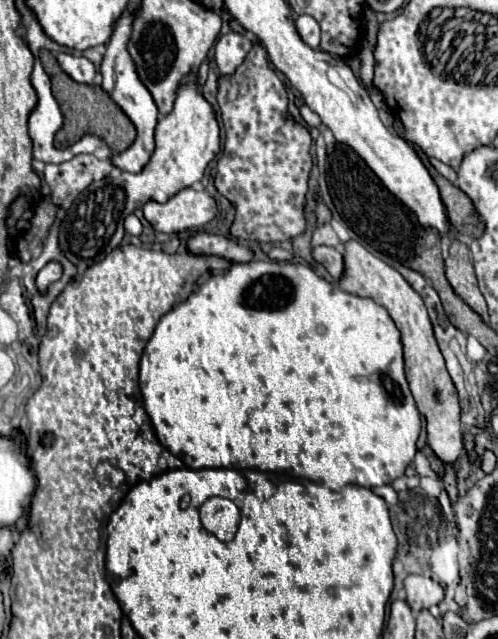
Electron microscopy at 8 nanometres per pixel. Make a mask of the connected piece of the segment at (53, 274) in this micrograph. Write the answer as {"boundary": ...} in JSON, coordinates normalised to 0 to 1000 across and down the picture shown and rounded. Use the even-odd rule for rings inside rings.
{"boundary":[[[116,410],[92,413],[92,416],[80,423],[76,435],[72,435],[76,454],[80,454],[80,457],[92,457],[92,451],[96,451],[104,441],[112,441],[120,432],[124,432],[124,416],[120,416]]]}

